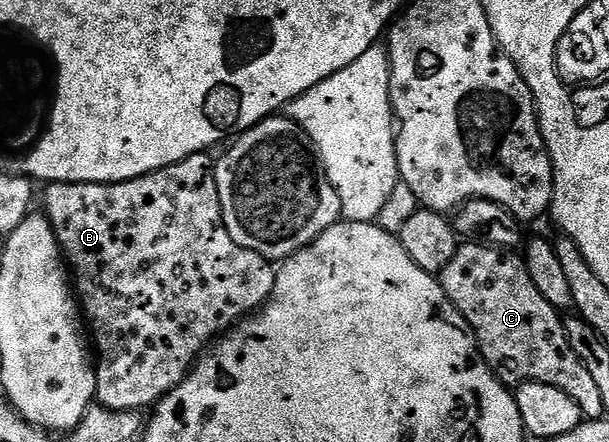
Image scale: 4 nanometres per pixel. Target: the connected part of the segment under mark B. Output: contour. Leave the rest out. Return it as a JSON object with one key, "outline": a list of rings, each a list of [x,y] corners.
{"outline":[[[206,152],[189,155],[184,161],[175,165],[167,165],[143,177],[134,177],[128,181],[100,183],[97,181],[53,181],[46,186],[43,193],[45,215],[55,232],[55,238],[63,251],[70,276],[73,278],[73,289],[77,300],[89,322],[89,333],[97,350],[97,368],[95,370],[95,392],[98,404],[111,409],[114,413],[147,411],[159,404],[159,401],[170,389],[180,385],[191,372],[197,358],[228,329],[240,321],[262,309],[271,297],[275,286],[276,266],[267,258],[257,255],[257,251],[249,251],[241,247],[229,235],[225,227],[225,219],[221,211],[221,199],[215,182],[215,167],[212,158]]]}

